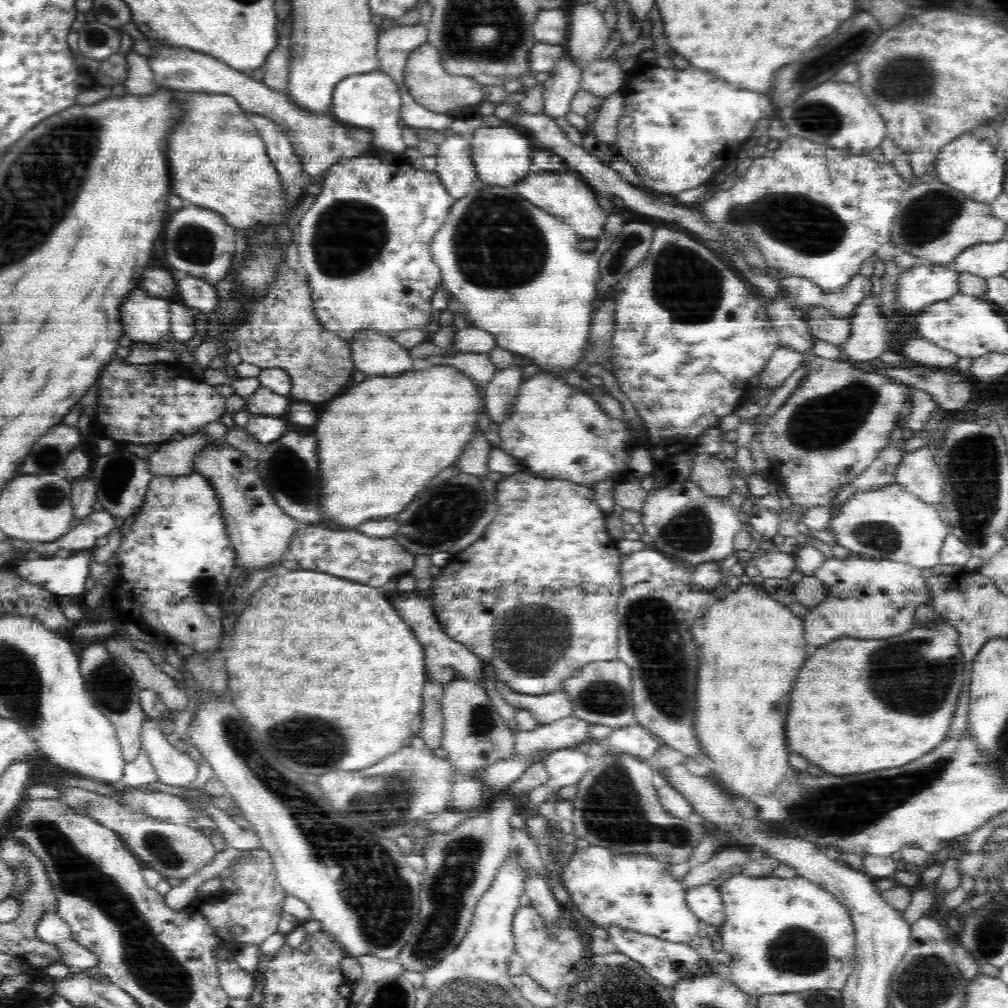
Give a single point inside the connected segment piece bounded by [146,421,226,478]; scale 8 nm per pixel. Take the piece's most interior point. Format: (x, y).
(174, 458)

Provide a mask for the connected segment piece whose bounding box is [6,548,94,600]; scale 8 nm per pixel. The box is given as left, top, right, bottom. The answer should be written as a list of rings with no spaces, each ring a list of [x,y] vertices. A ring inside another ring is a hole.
[[[94,548],[72,552],[67,558],[60,557],[36,557],[24,558],[24,560],[14,560],[6,565],[11,565],[13,572],[26,582],[36,585],[42,589],[52,592],[56,596],[76,596],[76,600],[81,600],[86,593],[86,578],[90,572],[88,565],[92,562]]]

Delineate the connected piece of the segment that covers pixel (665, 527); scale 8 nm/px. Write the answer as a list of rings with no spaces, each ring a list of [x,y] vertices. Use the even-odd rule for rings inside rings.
[[[686,479],[650,492],[641,510],[641,523],[645,534],[654,538],[654,548],[666,552],[668,558],[686,564],[702,564],[712,560],[721,562],[736,550],[734,537],[746,528],[738,515],[732,503],[707,496],[697,484]]]

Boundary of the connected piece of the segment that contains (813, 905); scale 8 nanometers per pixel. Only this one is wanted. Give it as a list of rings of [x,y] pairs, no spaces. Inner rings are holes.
[[[741,870],[732,872],[725,876],[725,881],[717,887],[720,893],[721,899],[723,900],[723,907],[725,910],[725,919],[722,922],[720,928],[720,934],[717,936],[718,939],[722,940],[722,952],[729,954],[732,957],[732,967],[725,968],[727,978],[733,982],[738,989],[742,990],[745,994],[749,996],[766,996],[766,994],[794,994],[798,992],[805,992],[812,989],[834,989],[841,991],[846,985],[850,974],[854,972],[856,967],[855,962],[855,929],[852,925],[852,918],[850,918],[850,913],[848,909],[842,905],[840,900],[838,900],[830,891],[824,889],[822,885],[816,884],[810,879],[806,879],[800,875],[796,875],[792,878],[776,878],[770,875],[764,876],[748,876]]]

